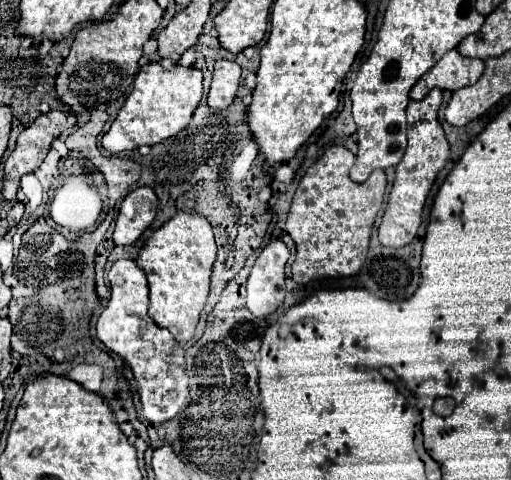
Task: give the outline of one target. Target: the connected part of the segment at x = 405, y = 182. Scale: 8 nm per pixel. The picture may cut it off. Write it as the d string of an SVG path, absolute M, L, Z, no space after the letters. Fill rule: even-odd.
M433 88L423 100L415 102L411 100L407 106L407 150L401 162L397 164L397 176L389 194L389 202L379 226L379 242L389 248L401 248L407 246L419 230L421 224L421 212L427 200L427 194L435 182L437 172L445 166L449 156L449 144L445 140L443 128L437 120L437 112L441 106L441 90Z

